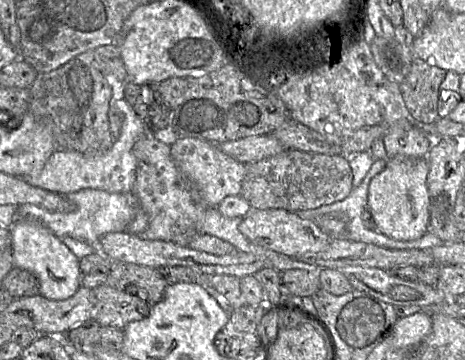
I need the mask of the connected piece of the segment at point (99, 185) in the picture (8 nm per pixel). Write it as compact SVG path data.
M119 93L116 94L114 104L122 113L122 127L120 136L114 141L109 151L101 156L86 156L77 151L57 150L39 172L22 178L32 186L61 195L83 189L102 190L109 193L131 192L136 179L136 158L133 154L133 146L146 134L146 126Z

